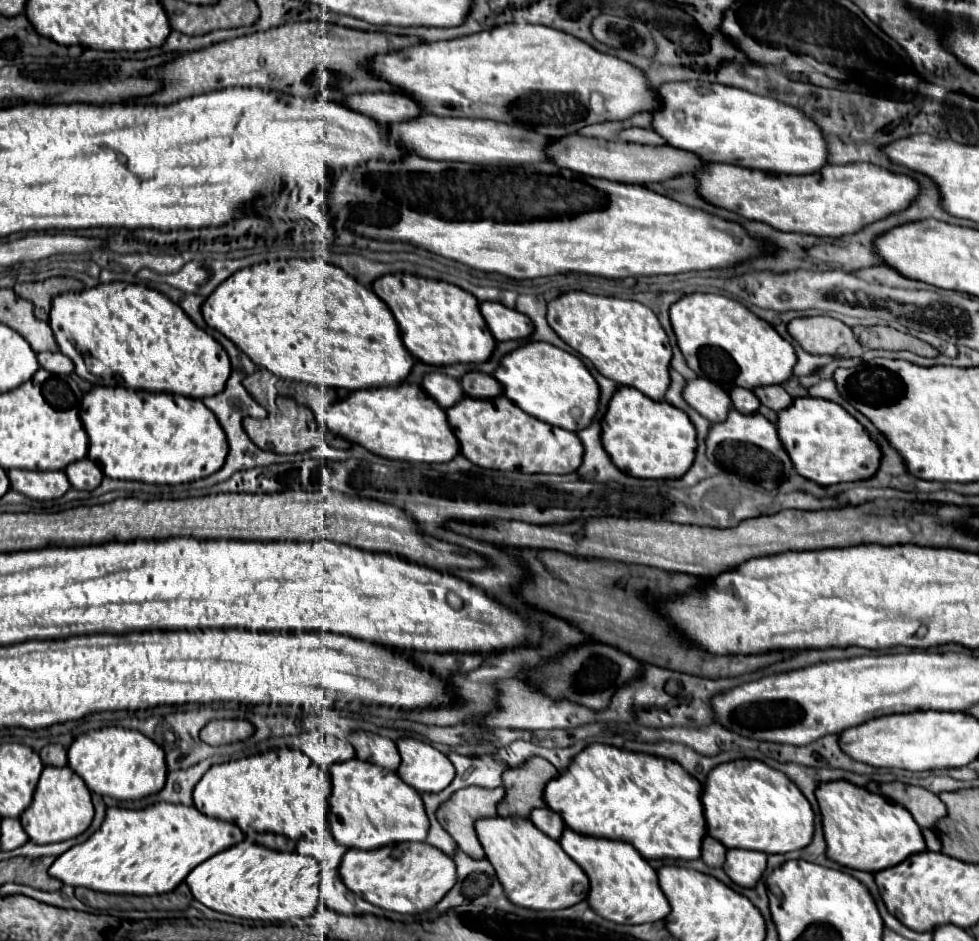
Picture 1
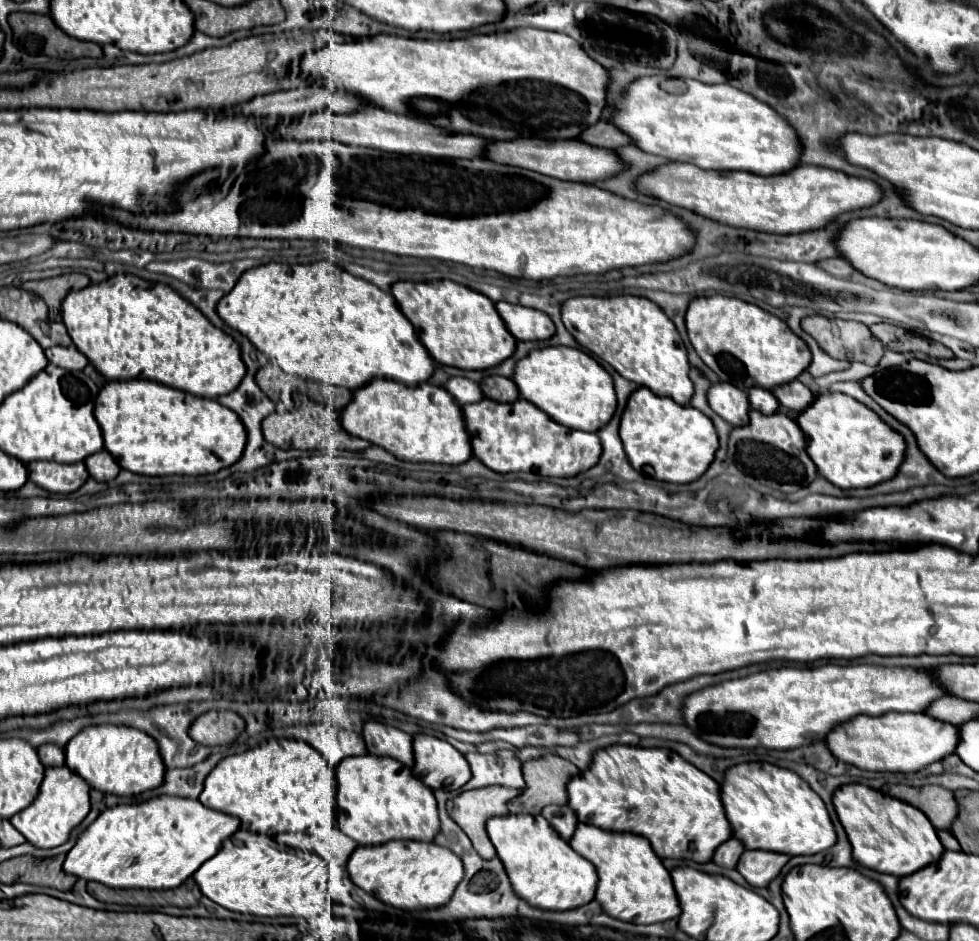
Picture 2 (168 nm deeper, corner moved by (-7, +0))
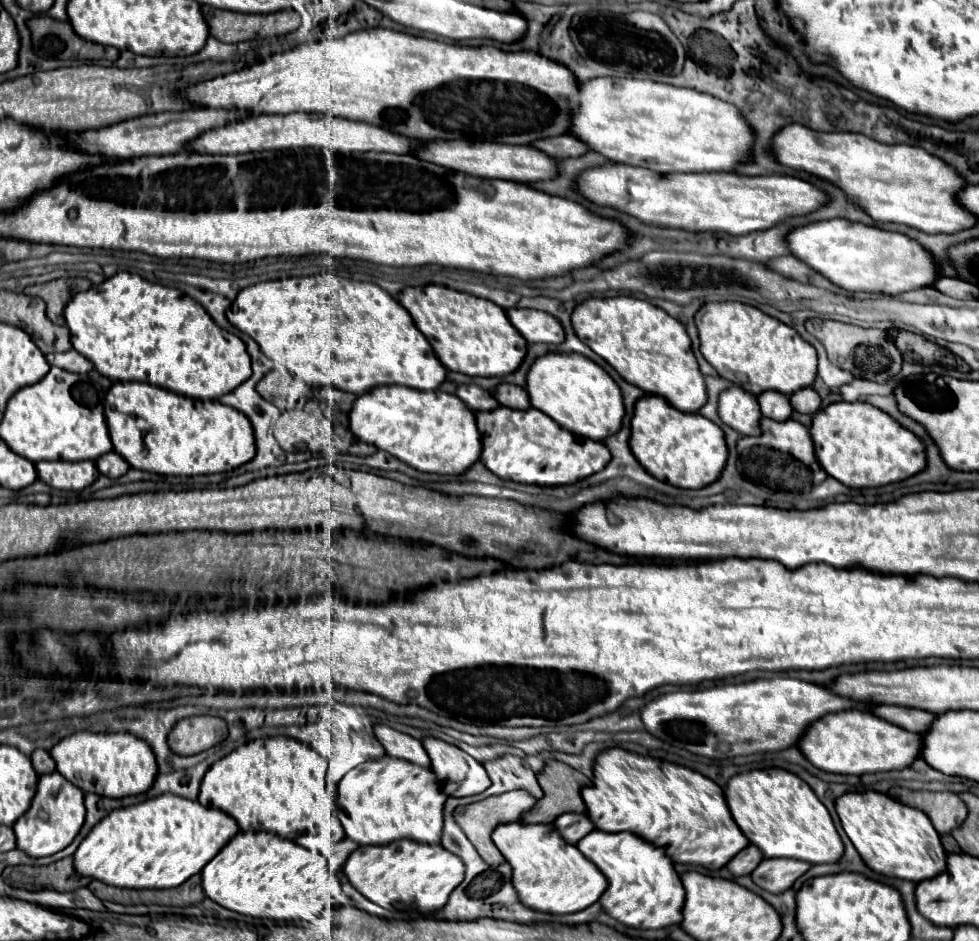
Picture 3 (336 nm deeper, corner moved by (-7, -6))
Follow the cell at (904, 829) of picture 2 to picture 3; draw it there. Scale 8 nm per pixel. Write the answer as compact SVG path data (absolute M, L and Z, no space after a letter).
M847 792L835 800L837 816L865 864L885 876L921 882L945 870L947 854L925 812L909 808L881 792Z

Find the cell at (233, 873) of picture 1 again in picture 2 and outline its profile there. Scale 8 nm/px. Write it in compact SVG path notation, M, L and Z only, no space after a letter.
M237 830L227 838L219 854L209 858L195 874L201 892L215 904L241 914L273 914L311 918L323 912L327 896L325 860L315 852L303 852L277 844L271 836Z

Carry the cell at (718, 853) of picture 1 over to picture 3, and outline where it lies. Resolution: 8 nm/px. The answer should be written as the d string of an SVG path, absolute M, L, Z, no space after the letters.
M749 844L747 848L743 848L741 852L737 852L733 856L733 860L727 862L727 870L735 876L741 876L741 874L749 874L759 862L763 860L763 856L759 854L759 848Z

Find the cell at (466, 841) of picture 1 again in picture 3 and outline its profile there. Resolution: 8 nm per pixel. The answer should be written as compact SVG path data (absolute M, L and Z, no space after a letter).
M511 790L511 792L499 794L499 796L491 796L491 798L485 798L485 800L473 802L473 804L467 804L467 806L457 806L455 812L453 812L453 818L455 818L455 822L459 824L459 828L465 832L465 836L471 840L471 844L475 846L475 850L479 852L479 856L481 856L489 866L499 866L505 858L501 856L501 852L497 850L497 846L493 844L491 832L493 832L499 824L517 822L519 816L521 816L523 812L527 812L533 804L535 804L535 798L533 798L529 792L525 792L525 790Z

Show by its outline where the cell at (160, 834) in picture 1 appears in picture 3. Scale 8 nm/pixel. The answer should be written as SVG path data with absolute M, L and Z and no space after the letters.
M161 794L147 802L129 808L117 808L107 814L85 836L73 856L73 868L79 876L89 876L117 888L175 888L193 874L199 874L203 866L239 832L237 822L219 810L205 808L199 802L185 800L175 794Z

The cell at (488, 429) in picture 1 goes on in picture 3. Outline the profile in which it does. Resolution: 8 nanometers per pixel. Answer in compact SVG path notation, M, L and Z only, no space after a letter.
M499 406L495 410L477 412L475 418L483 442L481 462L503 480L541 486L571 484L603 470L609 462L609 450L603 442L567 432L537 408L513 410Z

